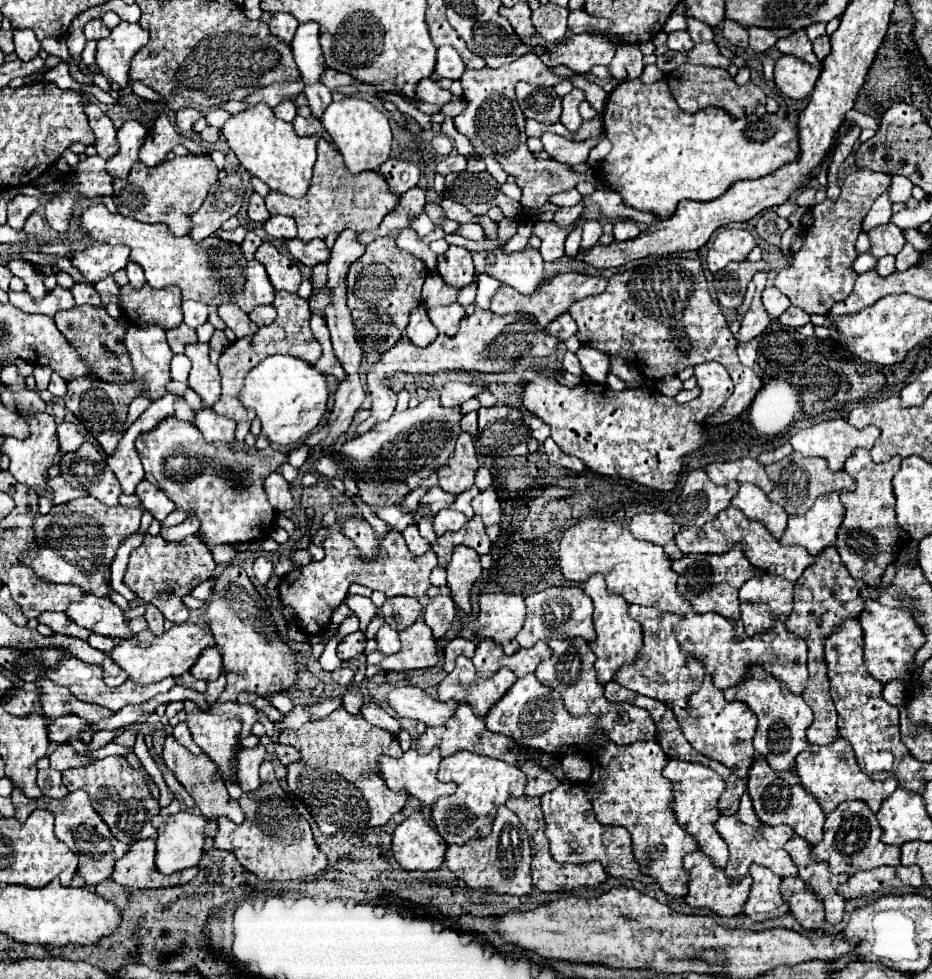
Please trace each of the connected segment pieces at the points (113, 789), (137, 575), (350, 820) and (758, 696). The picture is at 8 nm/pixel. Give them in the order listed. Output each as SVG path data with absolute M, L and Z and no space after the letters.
M108 756L102 760L92 760L90 764L80 768L64 770L62 780L70 792L74 792L76 788L84 788L92 796L96 812L100 812L114 838L126 844L134 844L138 840L156 836L156 828L150 820L154 814L160 812L160 804L148 788L148 772L142 764L138 768L132 768L126 756Z
M148 534L142 546L134 548L130 554L124 584L128 584L128 588L136 592L138 598L142 598L144 602L158 604L160 612L166 618L174 622L182 622L182 620L176 620L184 616L188 618L188 610L182 606L182 596L190 594L190 590L196 588L200 582L212 578L214 568L216 568L216 562L212 560L212 554L208 552L208 548L204 548L198 536L188 536L182 542L166 542L162 536Z
M342 706L324 720L308 722L298 730L284 730L278 742L292 744L302 754L300 762L286 766L286 780L290 790L308 808L322 834L362 832L372 826L384 826L408 800L406 794L392 792L386 786L378 768L382 754L394 758L402 756L398 740L386 730L368 724L362 714L350 714Z
M752 664L752 668L748 668L748 676L740 684L724 690L724 698L748 704L748 708L758 716L758 728L754 736L756 754L762 754L774 770L792 768L794 758L808 746L806 728L812 724L812 710L802 696L794 694L782 680L766 672L762 664Z

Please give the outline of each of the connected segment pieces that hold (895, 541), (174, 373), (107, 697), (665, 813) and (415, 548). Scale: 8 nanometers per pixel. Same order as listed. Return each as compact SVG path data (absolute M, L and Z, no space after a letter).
M854 448L850 458L844 464L844 470L854 476L856 488L842 490L840 498L846 508L846 516L842 526L838 528L836 548L850 570L850 574L858 580L864 580L868 586L878 586L880 578L890 562L908 546L908 534L898 526L894 514L894 490L892 478L900 470L900 456L892 456L888 462L876 464L866 448Z
M186 354L172 356L172 362L170 362L170 378L172 380L178 380L178 382L186 382L188 380L188 372L190 372L190 360L186 358Z
M64 658L64 662L60 662L58 670L48 670L48 678L53 679L56 684L66 684L66 688L78 698L78 700L84 700L88 704L98 704L98 706L104 706L112 712L120 710L122 706L126 704L140 704L144 700L150 700L154 698L156 694L160 692L168 692L176 682L174 678L168 678L168 680L162 680L162 682L156 682L152 686L138 686L138 684L132 684L132 682L124 682L122 686L118 688L110 688L104 684L102 680L102 670L98 666L90 666L78 658Z
M638 740L626 746L608 742L598 756L598 764L592 764L592 776L582 782L584 792L592 800L596 818L600 824L624 826L632 834L634 856L640 870L654 876L666 894L686 896L688 872L682 866L682 858L698 848L698 842L676 822L672 810L672 784L662 776L662 768L668 756L662 752L656 740Z
M410 524L402 536L406 538L406 544L408 544L408 550L414 554L414 556L422 556L424 552L430 550L430 544L418 534L418 526L416 524Z

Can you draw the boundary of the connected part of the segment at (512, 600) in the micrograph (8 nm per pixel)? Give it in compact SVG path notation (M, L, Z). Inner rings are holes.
M480 594L480 614L474 622L460 630L460 636L474 642L492 638L502 644L506 654L512 654L520 650L516 634L524 624L524 616L526 606L522 594Z

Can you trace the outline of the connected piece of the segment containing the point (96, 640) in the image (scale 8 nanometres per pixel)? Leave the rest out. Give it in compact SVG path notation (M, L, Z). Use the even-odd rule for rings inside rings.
M90 634L88 644L90 644L92 648L96 648L96 650L110 652L112 648L116 648L116 646L120 644L120 638L108 638L108 636L104 638L104 636L100 636L100 634Z

